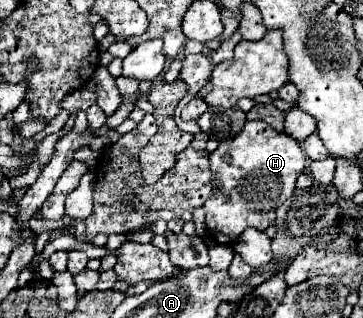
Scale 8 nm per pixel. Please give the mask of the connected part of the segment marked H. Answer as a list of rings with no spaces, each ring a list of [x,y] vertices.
[[[246,122],[242,132],[222,142],[210,154],[214,174],[214,192],[206,200],[206,226],[214,242],[232,246],[246,228],[266,230],[276,220],[276,210],[296,190],[296,178],[304,172],[306,156],[300,144],[284,132],[270,128],[266,122]]]

